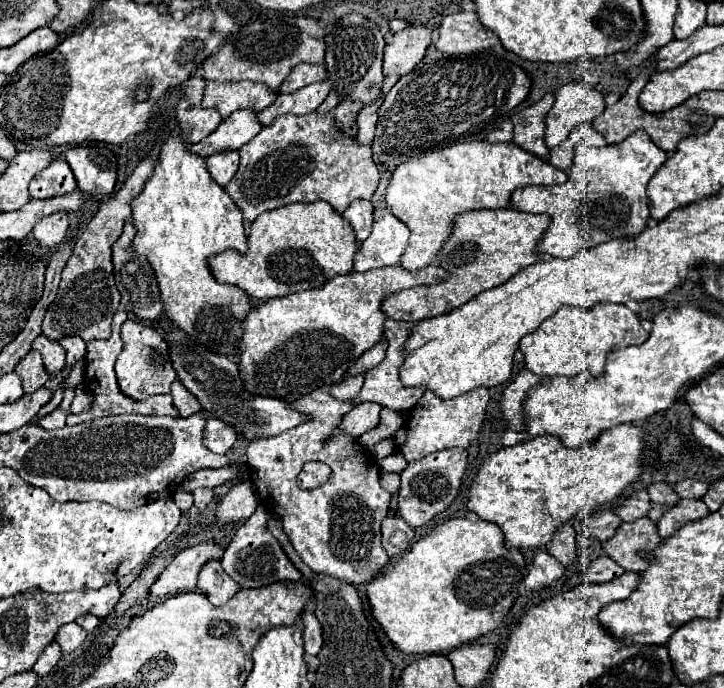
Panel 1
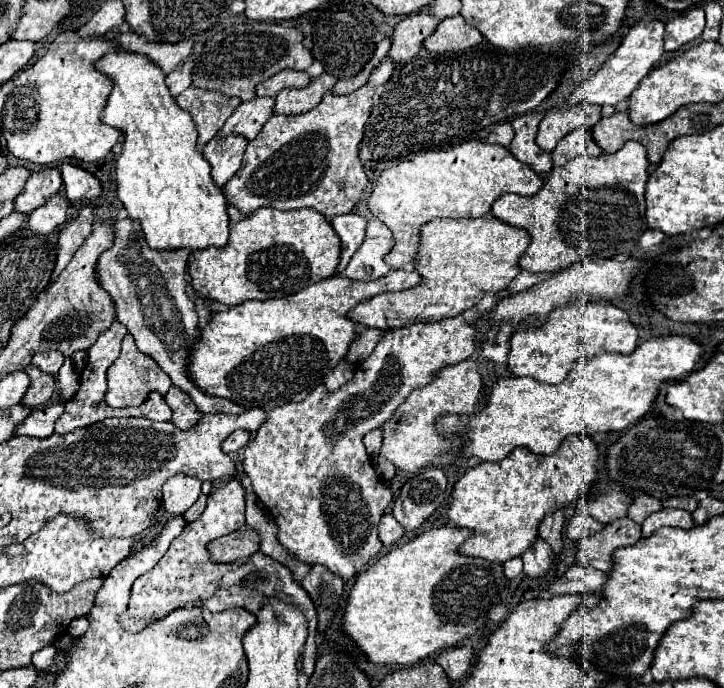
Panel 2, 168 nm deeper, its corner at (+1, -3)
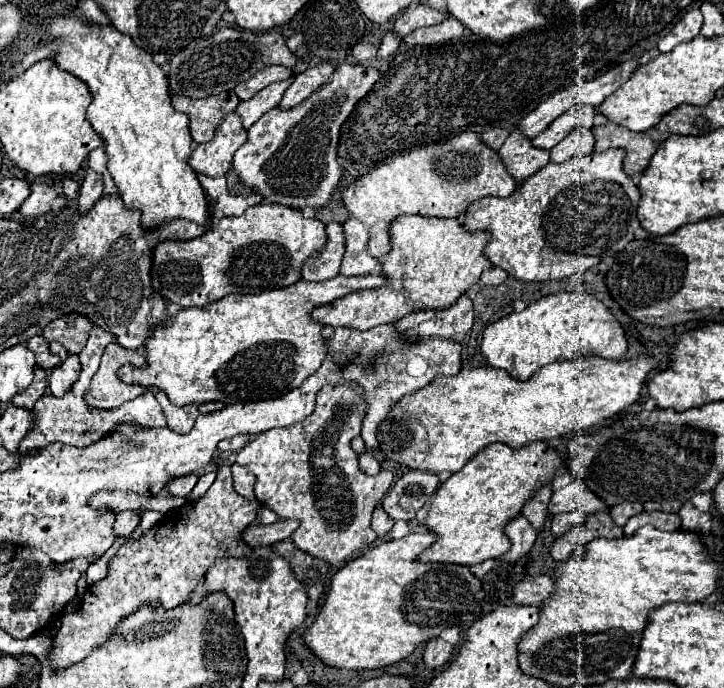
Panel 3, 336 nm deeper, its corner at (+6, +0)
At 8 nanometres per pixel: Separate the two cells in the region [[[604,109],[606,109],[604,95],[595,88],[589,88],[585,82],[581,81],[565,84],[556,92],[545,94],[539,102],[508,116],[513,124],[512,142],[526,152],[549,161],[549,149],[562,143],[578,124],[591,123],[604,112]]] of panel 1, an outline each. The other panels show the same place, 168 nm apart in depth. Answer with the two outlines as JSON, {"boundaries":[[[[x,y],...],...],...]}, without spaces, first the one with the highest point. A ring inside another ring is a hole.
{"boundaries":[[[[585,82],[565,84],[553,94],[555,102],[545,118],[544,143],[548,149],[562,143],[575,126],[591,123],[606,109],[604,95]]],[[[553,93],[545,94],[539,102],[508,116],[513,124],[512,142],[515,146],[523,148],[544,161],[549,161],[549,149],[544,143],[545,118],[554,102]]]]}

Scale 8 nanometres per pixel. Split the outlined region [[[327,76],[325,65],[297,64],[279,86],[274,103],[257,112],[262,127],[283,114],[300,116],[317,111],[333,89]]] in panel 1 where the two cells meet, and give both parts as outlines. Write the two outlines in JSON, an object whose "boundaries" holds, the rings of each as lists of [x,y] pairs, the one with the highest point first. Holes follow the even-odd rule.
{"boundaries":[[[[301,62],[288,73],[284,83],[279,86],[278,93],[296,92],[296,90],[303,89],[304,86],[326,80],[327,76],[325,65]]],[[[326,79],[304,86],[303,89],[296,90],[296,92],[277,93],[274,103],[257,112],[257,118],[263,127],[283,114],[300,116],[317,111],[317,108],[326,100],[332,89],[332,82]]]]}

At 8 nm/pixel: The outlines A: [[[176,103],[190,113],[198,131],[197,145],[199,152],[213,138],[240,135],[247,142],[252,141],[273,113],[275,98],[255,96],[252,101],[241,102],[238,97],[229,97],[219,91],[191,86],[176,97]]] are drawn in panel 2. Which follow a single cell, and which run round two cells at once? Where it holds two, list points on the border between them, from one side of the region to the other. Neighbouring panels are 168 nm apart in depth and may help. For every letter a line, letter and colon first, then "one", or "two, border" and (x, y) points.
A: two, border (241, 102), (220, 127), (215, 134), (216, 137)

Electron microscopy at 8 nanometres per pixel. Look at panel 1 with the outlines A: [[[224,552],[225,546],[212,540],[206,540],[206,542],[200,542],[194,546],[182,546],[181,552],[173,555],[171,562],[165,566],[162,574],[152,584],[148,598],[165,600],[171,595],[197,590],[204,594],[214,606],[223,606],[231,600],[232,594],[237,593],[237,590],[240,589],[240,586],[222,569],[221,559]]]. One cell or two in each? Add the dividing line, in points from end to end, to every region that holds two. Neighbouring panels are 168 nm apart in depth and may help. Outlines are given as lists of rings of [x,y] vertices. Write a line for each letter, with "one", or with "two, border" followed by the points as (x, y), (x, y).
A: two, border (220, 561), (211, 560), (199, 572), (196, 589)

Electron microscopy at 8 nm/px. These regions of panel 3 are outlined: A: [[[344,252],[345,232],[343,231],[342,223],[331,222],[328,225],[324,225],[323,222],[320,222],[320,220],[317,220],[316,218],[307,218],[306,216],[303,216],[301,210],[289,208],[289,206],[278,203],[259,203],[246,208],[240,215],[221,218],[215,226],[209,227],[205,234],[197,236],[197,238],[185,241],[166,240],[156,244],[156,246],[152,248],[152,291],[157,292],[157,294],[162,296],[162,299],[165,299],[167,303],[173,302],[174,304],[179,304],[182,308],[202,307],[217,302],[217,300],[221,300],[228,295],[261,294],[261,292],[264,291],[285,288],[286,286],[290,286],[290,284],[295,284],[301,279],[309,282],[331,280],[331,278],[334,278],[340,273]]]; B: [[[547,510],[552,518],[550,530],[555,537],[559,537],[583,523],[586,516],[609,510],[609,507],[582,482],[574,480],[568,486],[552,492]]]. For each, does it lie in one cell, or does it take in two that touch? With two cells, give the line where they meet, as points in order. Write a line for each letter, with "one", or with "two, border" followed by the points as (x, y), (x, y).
A: two, border (325, 225), (325, 244), (303, 262), (299, 269), (301, 278)
B: two, border (551, 516), (558, 512), (575, 509), (578, 509), (585, 516)

